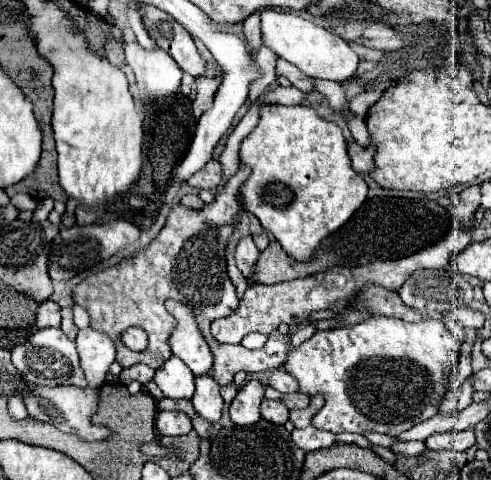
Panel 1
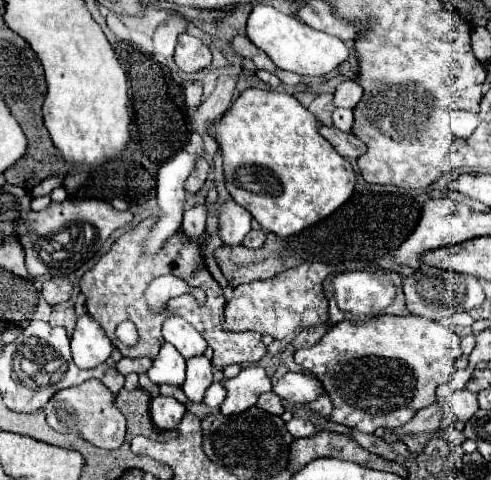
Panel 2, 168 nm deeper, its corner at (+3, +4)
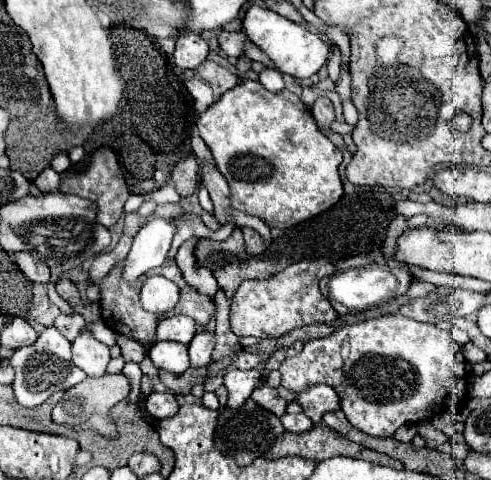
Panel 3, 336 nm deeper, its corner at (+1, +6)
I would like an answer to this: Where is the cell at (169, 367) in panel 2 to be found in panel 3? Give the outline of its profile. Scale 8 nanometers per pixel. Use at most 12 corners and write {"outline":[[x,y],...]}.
{"outline":[[156,342],[148,356],[156,368],[182,374],[190,366],[188,346]]}

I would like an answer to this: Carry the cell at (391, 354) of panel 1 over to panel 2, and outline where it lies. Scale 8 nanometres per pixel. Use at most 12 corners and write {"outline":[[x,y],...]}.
{"outline":[[420,316],[338,322],[294,360],[330,420],[400,428],[460,340]]}

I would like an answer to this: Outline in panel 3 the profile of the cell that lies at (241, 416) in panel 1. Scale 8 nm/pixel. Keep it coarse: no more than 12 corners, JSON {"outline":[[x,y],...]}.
{"outline":[[228,370],[228,406],[240,408],[260,380],[258,370]]}

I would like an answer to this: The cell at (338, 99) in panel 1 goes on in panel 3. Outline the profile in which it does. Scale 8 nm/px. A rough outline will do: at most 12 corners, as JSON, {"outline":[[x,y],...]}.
{"outline":[[246,40],[244,54],[258,60],[268,68],[276,68],[274,62],[250,40]]}

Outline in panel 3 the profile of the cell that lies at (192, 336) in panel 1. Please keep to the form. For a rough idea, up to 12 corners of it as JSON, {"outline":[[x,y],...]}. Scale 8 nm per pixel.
{"outline":[[168,316],[156,326],[156,340],[190,344],[196,324],[190,316]]}

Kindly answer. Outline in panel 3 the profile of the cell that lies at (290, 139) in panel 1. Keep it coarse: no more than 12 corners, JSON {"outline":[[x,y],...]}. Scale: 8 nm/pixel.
{"outline":[[244,80],[196,130],[232,208],[296,226],[342,198],[302,100]]}

